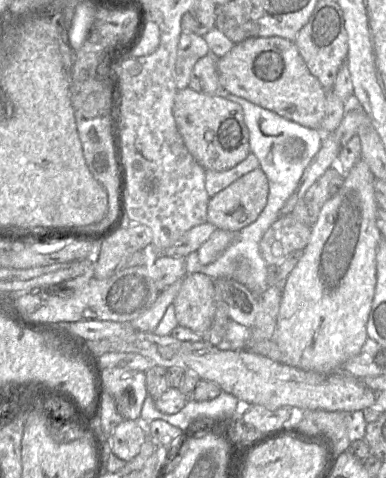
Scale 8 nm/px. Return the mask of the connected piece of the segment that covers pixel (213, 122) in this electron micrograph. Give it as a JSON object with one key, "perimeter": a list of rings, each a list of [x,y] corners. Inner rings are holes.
{"perimeter":[[[187,87],[178,90],[174,99],[177,129],[189,152],[205,170],[228,171],[251,153],[242,108],[229,100],[227,94],[230,93],[204,94]]]}

